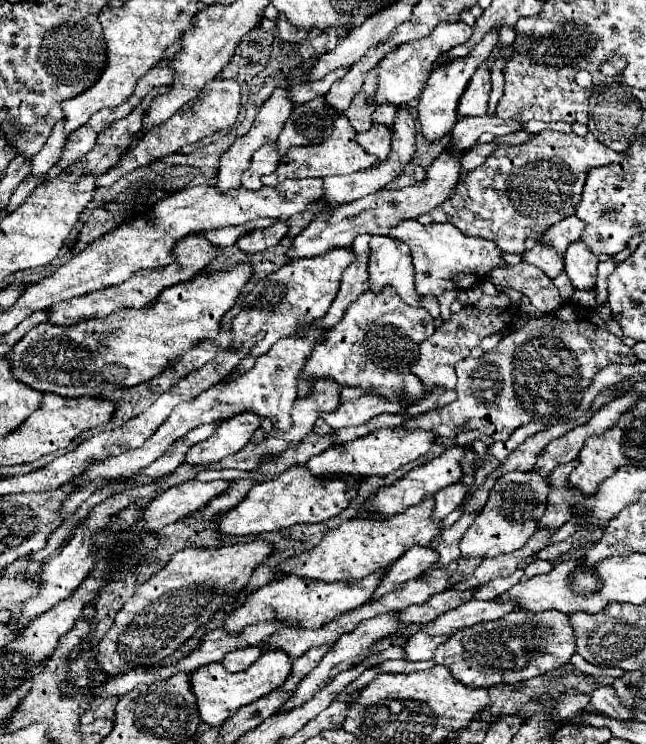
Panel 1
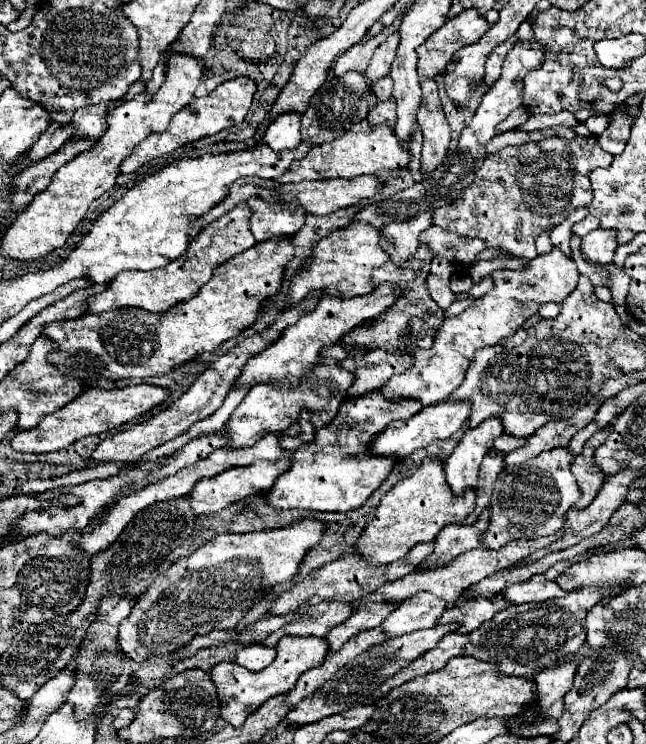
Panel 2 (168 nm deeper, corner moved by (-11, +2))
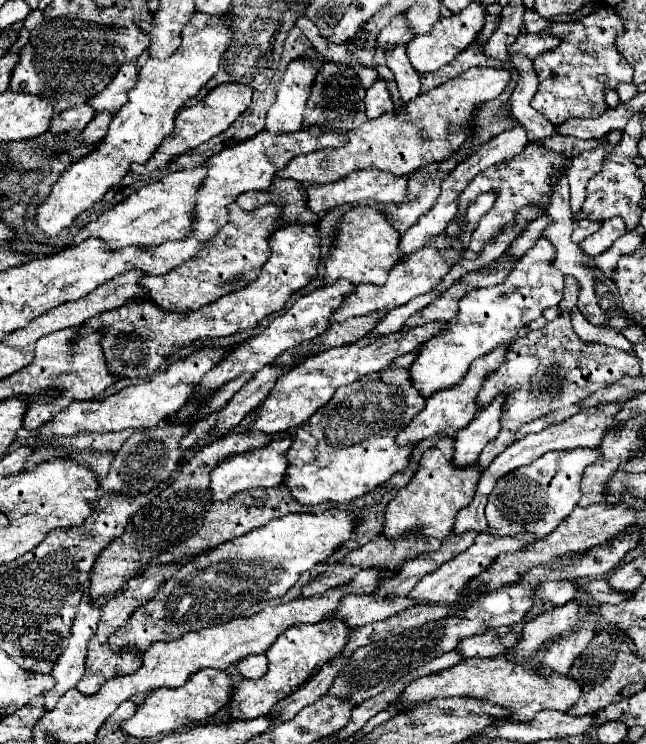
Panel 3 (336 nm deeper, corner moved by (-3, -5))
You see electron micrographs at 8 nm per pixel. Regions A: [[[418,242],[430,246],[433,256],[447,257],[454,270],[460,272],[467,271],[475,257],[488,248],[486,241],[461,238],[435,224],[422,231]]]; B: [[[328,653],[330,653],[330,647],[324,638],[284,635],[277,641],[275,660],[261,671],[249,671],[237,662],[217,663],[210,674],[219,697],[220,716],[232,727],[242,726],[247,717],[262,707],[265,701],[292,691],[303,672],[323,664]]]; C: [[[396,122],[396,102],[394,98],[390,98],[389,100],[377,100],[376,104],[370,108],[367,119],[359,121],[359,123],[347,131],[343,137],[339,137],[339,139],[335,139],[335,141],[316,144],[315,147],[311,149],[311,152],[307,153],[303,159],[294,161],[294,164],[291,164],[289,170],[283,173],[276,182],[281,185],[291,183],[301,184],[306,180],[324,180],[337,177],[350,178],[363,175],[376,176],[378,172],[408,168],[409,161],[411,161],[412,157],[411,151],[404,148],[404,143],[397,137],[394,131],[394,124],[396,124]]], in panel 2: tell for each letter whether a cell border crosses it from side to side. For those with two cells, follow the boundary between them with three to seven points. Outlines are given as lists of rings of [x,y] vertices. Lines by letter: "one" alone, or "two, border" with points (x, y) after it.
A: one
B: one
C: two, border (366, 119), (372, 123), (388, 123), (393, 126)

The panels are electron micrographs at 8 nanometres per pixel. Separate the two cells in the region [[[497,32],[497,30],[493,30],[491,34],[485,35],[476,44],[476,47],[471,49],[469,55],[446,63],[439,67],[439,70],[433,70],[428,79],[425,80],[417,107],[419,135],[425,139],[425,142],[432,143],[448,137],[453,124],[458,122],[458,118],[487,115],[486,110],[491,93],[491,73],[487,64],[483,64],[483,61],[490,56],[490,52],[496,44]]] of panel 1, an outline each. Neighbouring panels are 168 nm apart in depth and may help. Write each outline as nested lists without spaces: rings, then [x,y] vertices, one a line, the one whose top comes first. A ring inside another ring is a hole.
[[[493,30],[491,34],[487,34],[476,44],[476,47],[471,49],[470,54],[464,58],[456,58],[451,63],[446,63],[439,67],[439,70],[433,70],[428,79],[425,80],[424,88],[421,88],[421,93],[418,99],[418,117],[417,123],[420,126],[420,137],[425,139],[425,142],[432,143],[439,139],[448,137],[453,124],[458,122],[456,109],[457,102],[460,100],[461,94],[470,82],[470,79],[476,73],[478,67],[483,64],[483,61],[490,56],[490,52],[497,41],[497,30]]]
[[[487,64],[478,67],[476,73],[457,102],[457,118],[487,115],[487,107],[491,93],[491,73]]]

